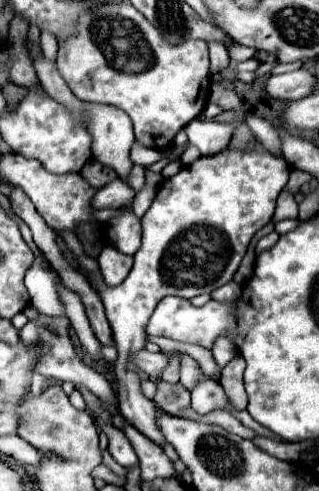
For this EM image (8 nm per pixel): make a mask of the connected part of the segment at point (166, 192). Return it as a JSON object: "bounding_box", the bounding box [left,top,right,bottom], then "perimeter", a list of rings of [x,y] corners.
{"bounding_box":[60,139,291,445],"perimeter":[[[257,139],[251,149],[239,151],[229,145],[215,155],[199,157],[191,165],[183,167],[177,175],[163,181],[149,211],[143,215],[141,247],[133,255],[135,263],[131,273],[117,287],[107,287],[103,283],[97,261],[87,257],[74,233],[60,232],[83,269],[91,271],[95,277],[95,287],[105,305],[119,351],[119,359],[115,363],[119,409],[131,425],[157,445],[163,445],[165,439],[155,425],[155,403],[141,393],[141,379],[133,361],[135,353],[145,349],[147,321],[155,305],[167,295],[191,299],[195,295],[211,293],[233,279],[253,235],[271,221],[275,201],[287,185],[289,173],[291,167],[287,161],[283,157],[275,157],[275,153],[267,153]]]}

